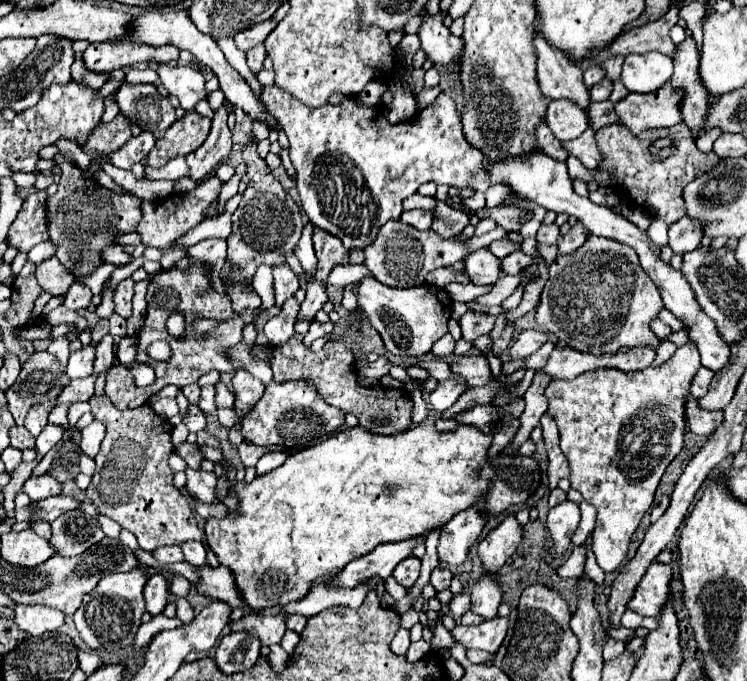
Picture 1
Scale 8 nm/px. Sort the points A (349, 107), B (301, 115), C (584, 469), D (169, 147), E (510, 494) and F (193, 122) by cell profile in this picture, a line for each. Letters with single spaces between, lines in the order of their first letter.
A B
C
D F
E

